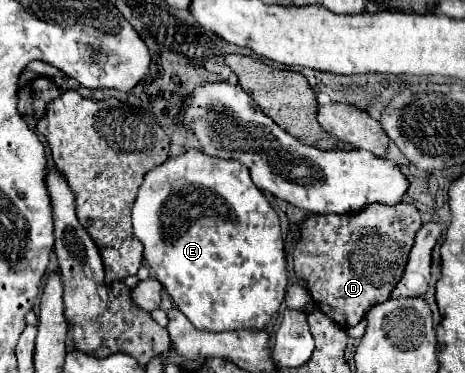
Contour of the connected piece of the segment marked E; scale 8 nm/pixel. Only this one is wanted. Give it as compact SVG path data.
M196 149L170 157L144 175L132 207L132 225L134 235L144 245L144 259L150 273L162 283L176 307L196 329L264 329L278 313L288 285L280 217L264 193L252 183L242 163L208 157Z

